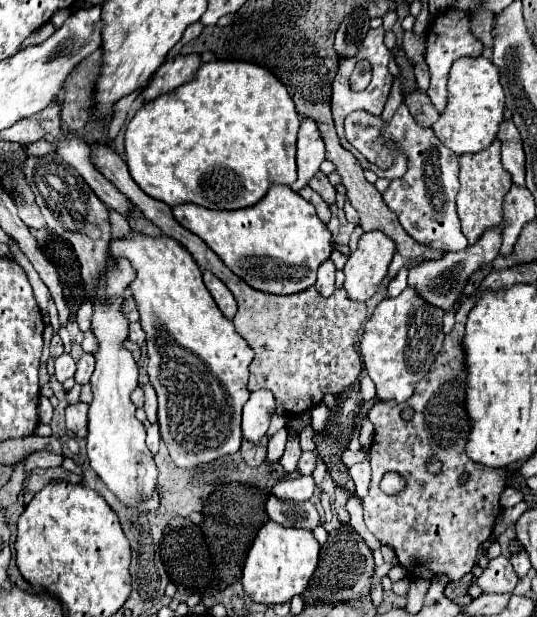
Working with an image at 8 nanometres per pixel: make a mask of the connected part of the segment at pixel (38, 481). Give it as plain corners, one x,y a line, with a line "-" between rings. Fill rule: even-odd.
51,467
51,469
45,469
45,471
43,469
35,469
26,481
24,503
28,504
37,491
41,491
51,481
59,481
59,479
65,479
65,481
71,481
71,483
81,483
81,477
65,471
63,467

